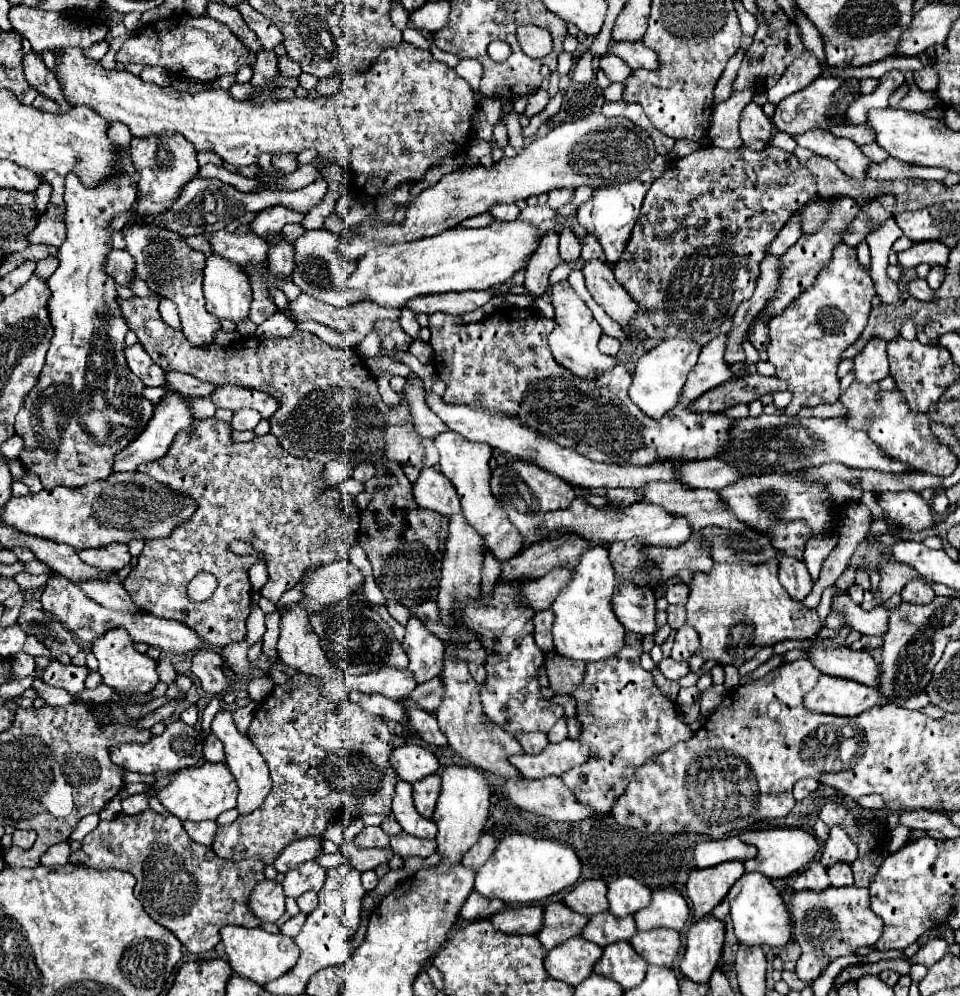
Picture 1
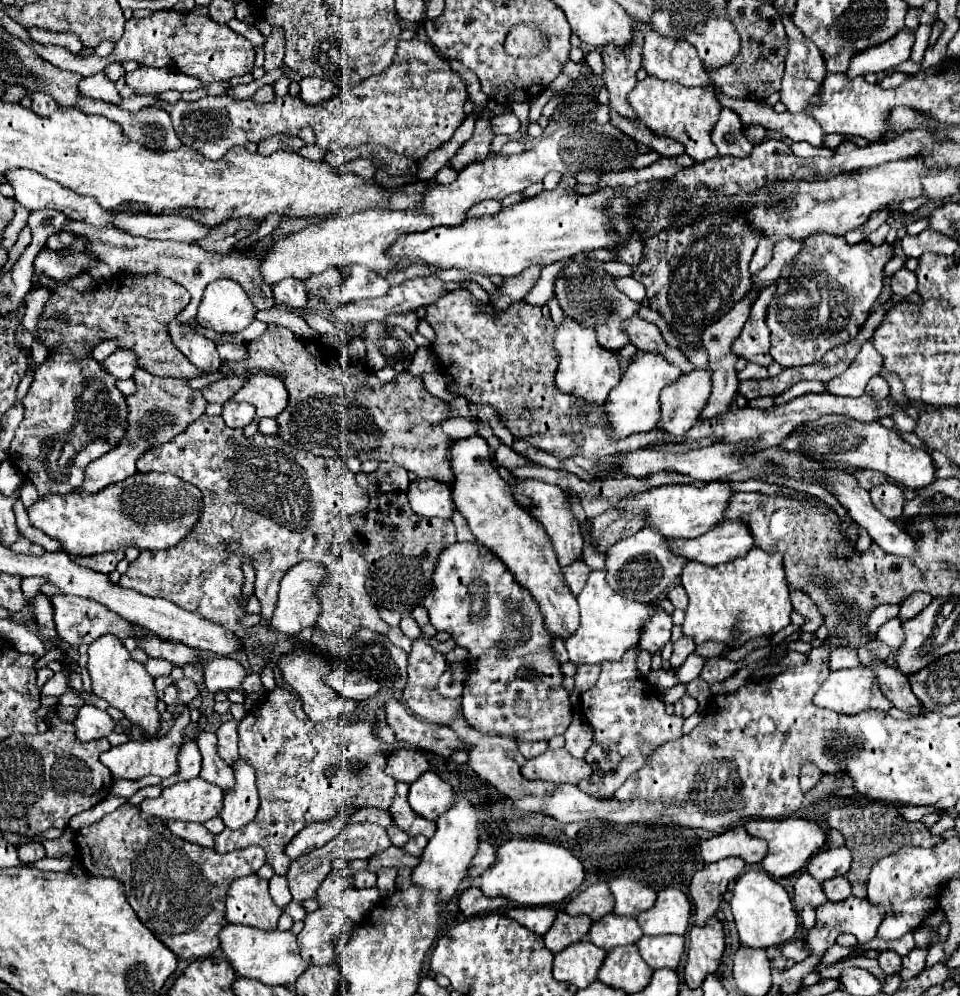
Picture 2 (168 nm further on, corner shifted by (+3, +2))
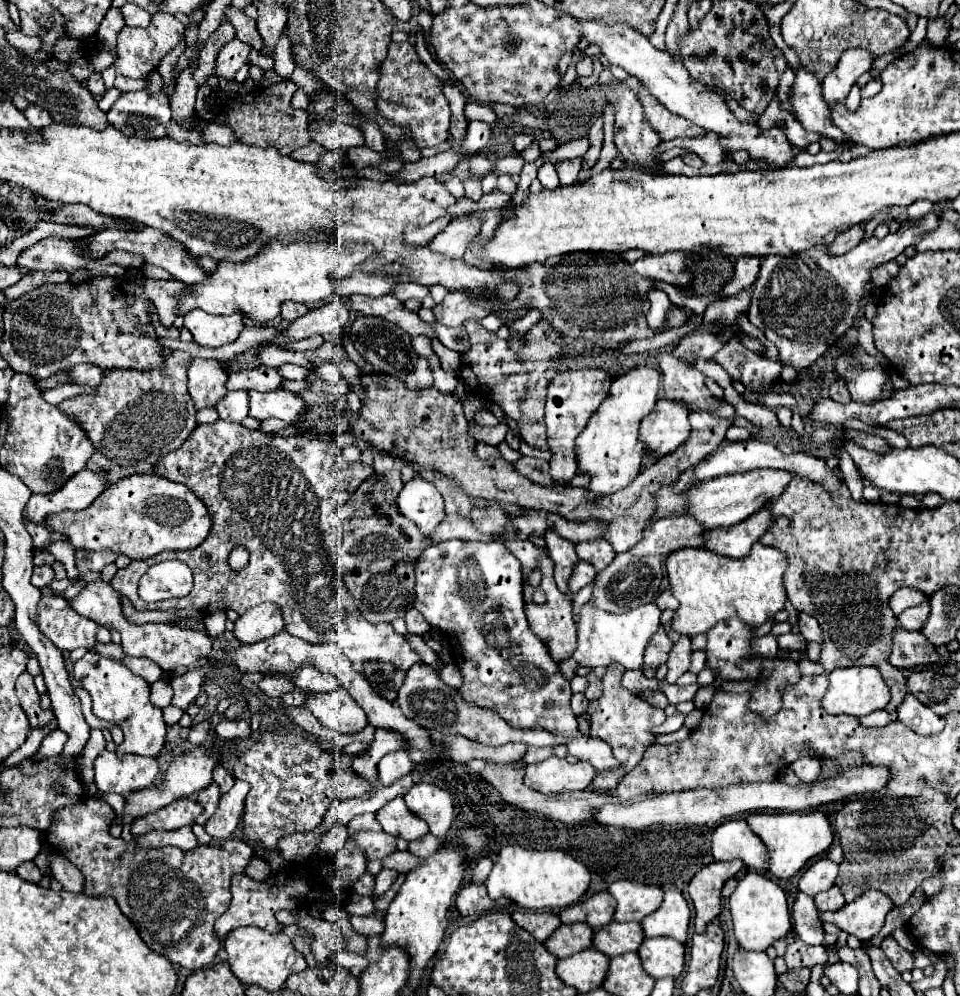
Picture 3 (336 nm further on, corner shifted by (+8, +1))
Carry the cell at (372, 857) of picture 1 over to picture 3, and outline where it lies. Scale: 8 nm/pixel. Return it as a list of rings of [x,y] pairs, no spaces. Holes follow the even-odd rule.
[[[396,851],[392,855],[388,855],[388,859],[382,859],[382,865],[388,869],[394,869],[398,873],[410,873],[412,869],[420,867],[424,863],[422,857],[416,857],[408,851]]]

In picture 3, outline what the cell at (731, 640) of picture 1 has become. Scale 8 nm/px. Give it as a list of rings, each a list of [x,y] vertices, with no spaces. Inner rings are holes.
[[[756,543],[750,555],[744,559],[722,557],[704,547],[684,547],[674,551],[666,559],[670,589],[680,601],[680,607],[674,611],[672,629],[688,637],[706,633],[718,621],[728,619],[728,605],[734,605],[734,613],[740,619],[744,619],[752,627],[760,627],[780,609],[784,609],[786,591],[782,585],[782,575],[786,567],[786,555],[780,549],[766,547],[762,543]]]

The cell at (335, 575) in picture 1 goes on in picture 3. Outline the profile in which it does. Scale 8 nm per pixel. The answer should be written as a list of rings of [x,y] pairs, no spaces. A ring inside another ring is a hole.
[[[260,603],[234,621],[232,633],[242,645],[246,645],[268,639],[280,633],[282,627],[284,621],[280,619],[280,609],[274,603]]]

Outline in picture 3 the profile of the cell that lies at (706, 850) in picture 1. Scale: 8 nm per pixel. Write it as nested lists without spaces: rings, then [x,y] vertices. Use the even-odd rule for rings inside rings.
[[[746,819],[724,821],[712,835],[712,855],[716,861],[740,859],[746,867],[768,869],[770,855],[762,839],[748,827]]]

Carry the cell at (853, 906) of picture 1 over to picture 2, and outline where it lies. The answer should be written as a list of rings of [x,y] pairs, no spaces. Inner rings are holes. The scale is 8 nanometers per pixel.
[[[849,896],[847,900],[841,900],[841,902],[825,902],[825,904],[817,906],[815,912],[817,912],[817,922],[807,932],[807,938],[805,938],[805,950],[809,950],[809,954],[827,952],[835,944],[837,936],[845,934],[845,932],[855,934],[859,944],[865,944],[875,938],[877,928],[883,920],[883,912],[879,912],[877,906],[869,904],[869,900],[865,900],[865,898],[855,898],[855,896]]]

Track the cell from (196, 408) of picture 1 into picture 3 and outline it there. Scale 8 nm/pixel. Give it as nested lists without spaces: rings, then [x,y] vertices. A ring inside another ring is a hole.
[[[84,363],[84,365],[70,367],[68,369],[68,377],[70,377],[70,383],[96,387],[96,385],[100,385],[100,379],[104,377],[104,369],[102,367],[92,367],[92,365]]]

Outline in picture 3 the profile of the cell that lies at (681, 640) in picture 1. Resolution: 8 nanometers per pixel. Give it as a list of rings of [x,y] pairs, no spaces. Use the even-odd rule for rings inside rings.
[[[680,637],[680,641],[672,647],[670,659],[668,659],[668,683],[676,683],[680,675],[684,675],[690,669],[690,657],[692,657],[692,647],[690,647],[690,637]]]

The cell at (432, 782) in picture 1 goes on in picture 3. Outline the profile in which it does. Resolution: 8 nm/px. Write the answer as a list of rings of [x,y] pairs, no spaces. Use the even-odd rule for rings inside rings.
[[[416,783],[404,795],[404,801],[414,815],[428,823],[432,835],[444,837],[448,833],[454,819],[454,805],[444,789],[428,783]]]

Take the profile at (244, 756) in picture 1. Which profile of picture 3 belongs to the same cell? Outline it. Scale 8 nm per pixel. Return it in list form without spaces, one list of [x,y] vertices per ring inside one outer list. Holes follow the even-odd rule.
[[[236,779],[234,787],[226,795],[220,797],[216,813],[204,825],[206,833],[212,835],[214,839],[228,839],[240,823],[240,817],[244,813],[246,795],[248,795],[248,783]]]

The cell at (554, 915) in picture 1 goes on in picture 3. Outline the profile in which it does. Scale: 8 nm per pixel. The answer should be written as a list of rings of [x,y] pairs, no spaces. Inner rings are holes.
[[[574,923],[574,925],[558,927],[550,935],[548,943],[544,945],[552,955],[556,955],[558,959],[564,959],[592,947],[592,937],[594,937],[592,927],[588,927],[586,923]]]

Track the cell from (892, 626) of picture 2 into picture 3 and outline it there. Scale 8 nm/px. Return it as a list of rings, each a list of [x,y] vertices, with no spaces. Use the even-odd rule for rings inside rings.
[[[898,627],[892,643],[890,663],[898,669],[914,669],[918,665],[938,663],[940,655],[936,647],[918,631],[904,631]]]

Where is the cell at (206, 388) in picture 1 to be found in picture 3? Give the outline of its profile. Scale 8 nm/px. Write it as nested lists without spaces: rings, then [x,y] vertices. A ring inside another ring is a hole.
[[[258,367],[252,371],[240,371],[240,373],[230,373],[228,377],[228,391],[236,389],[254,389],[254,391],[274,391],[282,387],[284,377],[278,373],[274,367]]]

